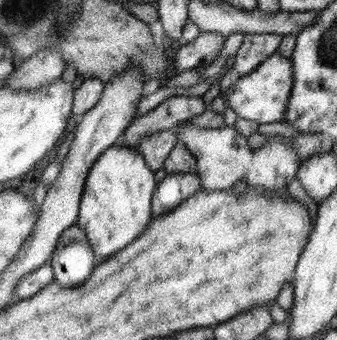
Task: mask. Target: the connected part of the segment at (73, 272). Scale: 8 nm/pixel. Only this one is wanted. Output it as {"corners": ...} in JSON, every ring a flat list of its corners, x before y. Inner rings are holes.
{"corners":[[72,224,60,236,59,245,51,259,49,265,55,274,55,281,69,288,83,284,96,266,94,250,85,231,77,224]]}

